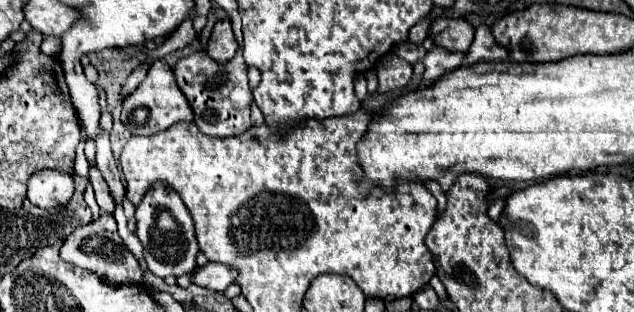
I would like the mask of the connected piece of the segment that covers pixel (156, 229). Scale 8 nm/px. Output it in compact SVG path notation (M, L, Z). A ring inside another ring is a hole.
M155 185L149 195L143 197L135 211L135 221L137 221L137 237L143 243L143 257L147 261L147 269L157 275L157 277L181 277L185 273L191 273L197 263L197 253L199 253L199 243L195 237L195 227L193 219L181 201L179 195L171 193L171 189L163 185Z

